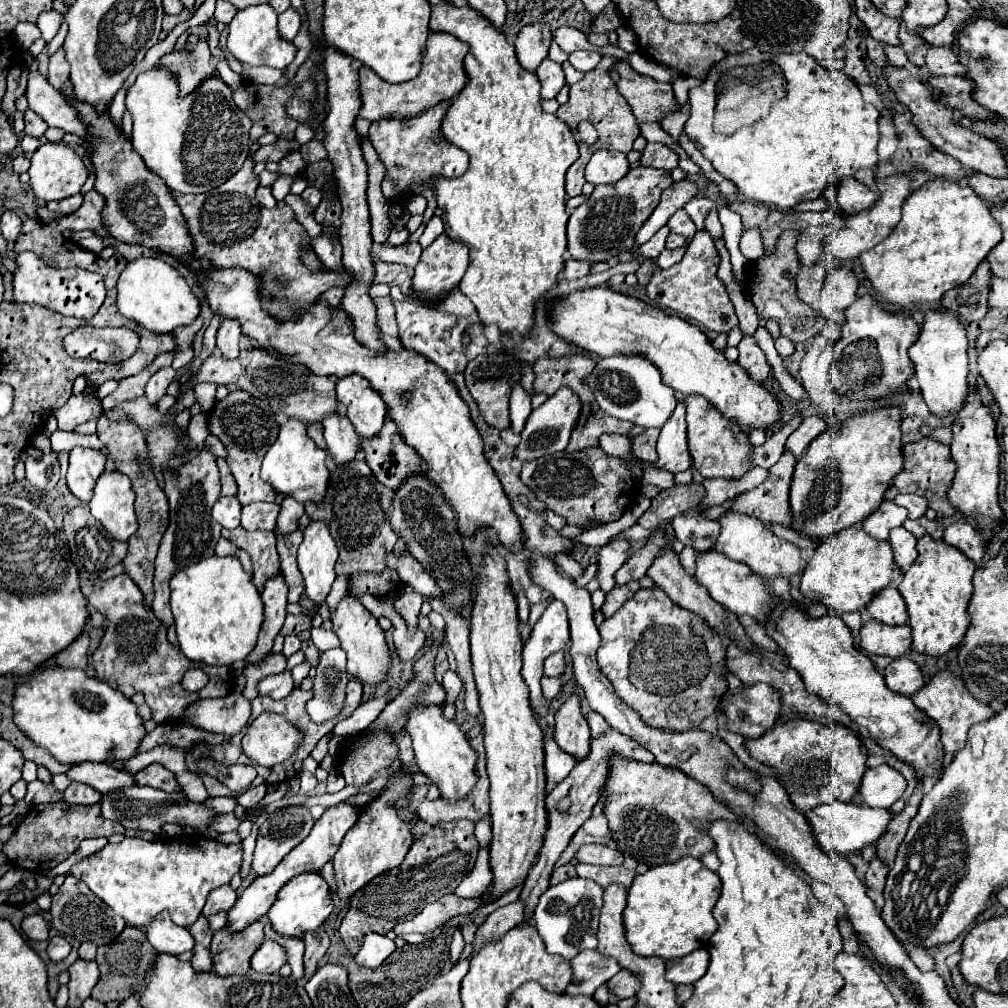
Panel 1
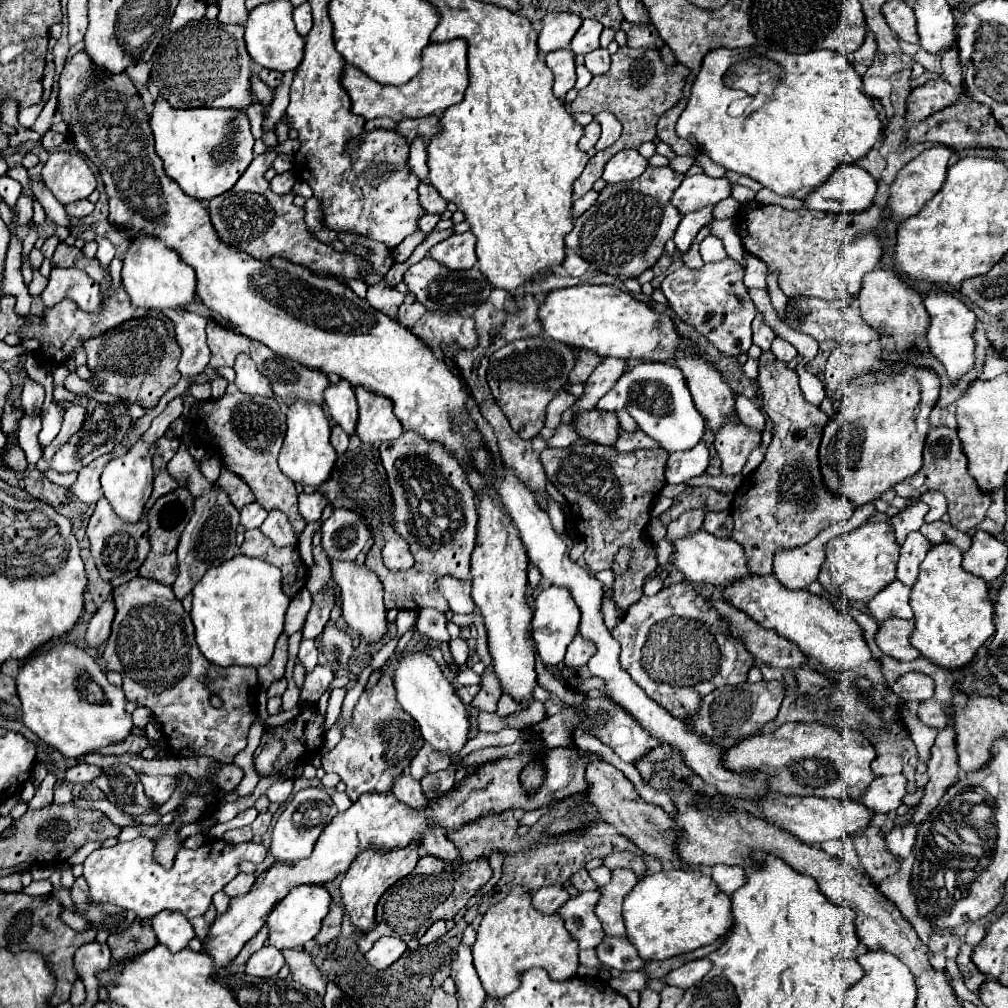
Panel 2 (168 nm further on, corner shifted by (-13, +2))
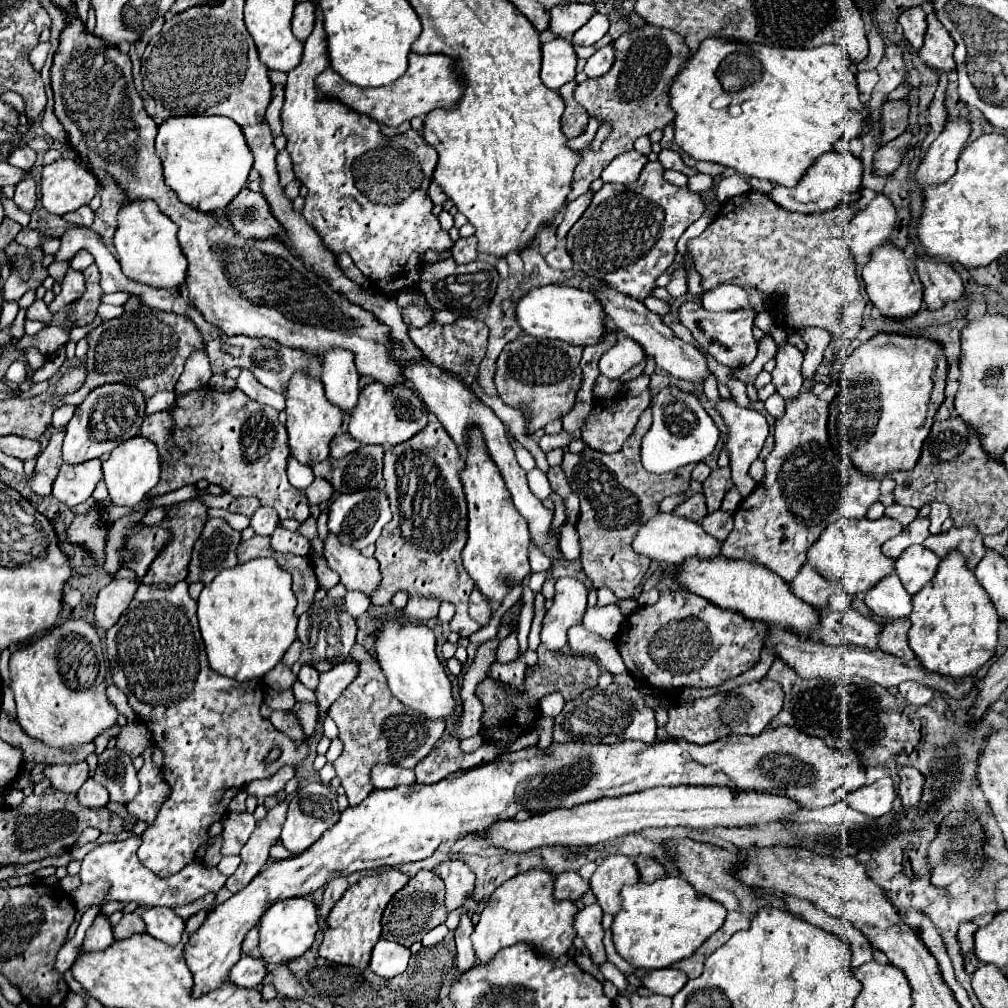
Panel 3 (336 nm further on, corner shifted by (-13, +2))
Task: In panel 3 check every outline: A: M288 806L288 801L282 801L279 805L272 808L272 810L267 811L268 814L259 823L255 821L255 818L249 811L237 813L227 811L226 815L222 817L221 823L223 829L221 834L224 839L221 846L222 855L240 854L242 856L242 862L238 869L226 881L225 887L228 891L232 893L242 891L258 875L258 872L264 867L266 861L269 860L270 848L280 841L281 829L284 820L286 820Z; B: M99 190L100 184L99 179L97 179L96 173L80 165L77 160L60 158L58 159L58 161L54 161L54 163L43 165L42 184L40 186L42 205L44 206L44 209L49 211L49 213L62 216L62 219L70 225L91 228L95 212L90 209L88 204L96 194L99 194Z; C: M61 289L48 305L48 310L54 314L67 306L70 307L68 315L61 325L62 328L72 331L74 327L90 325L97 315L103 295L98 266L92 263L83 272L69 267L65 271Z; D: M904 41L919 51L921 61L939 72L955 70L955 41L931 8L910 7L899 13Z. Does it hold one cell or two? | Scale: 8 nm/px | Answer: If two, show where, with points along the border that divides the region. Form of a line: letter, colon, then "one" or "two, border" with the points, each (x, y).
A: two, border (257, 823), (239, 850), (239, 853)
B: two, border (87, 205), (82, 204), (74, 210), (69, 210), (60, 215)
C: two, border (83, 272), (85, 291), (79, 298), (68, 305)
D: two, border (927, 11), (925, 15), (925, 33), (919, 50)

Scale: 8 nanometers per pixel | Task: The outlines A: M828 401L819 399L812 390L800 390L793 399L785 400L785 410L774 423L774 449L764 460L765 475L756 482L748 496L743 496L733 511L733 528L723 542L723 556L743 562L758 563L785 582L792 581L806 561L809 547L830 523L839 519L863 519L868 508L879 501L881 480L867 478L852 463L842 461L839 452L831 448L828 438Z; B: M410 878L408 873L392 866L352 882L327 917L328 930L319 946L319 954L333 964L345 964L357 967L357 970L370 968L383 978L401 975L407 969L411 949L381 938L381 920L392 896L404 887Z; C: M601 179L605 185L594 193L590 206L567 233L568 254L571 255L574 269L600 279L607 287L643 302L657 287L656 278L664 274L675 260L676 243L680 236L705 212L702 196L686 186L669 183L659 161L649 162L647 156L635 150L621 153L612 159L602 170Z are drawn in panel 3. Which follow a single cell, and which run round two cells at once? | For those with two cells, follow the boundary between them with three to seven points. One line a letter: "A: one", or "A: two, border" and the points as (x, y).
A: one
B: two, border (381, 938), (371, 948), (368, 961), (369, 967)
C: two, border (649, 162), (633, 181), (628, 183), (607, 182), (605, 184)

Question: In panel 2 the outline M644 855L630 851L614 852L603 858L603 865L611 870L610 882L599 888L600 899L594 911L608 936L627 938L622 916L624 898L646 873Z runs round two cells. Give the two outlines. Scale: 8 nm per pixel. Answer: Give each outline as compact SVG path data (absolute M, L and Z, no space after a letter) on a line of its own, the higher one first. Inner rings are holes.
M630 851L614 852L603 858L603 865L608 869L628 868L634 871L634 874L642 878L646 873L646 865L643 859L644 855L630 853Z
M616 868L611 870L610 882L599 888L600 899L594 911L606 935L627 938L622 907L624 898L638 881L639 877L632 869Z

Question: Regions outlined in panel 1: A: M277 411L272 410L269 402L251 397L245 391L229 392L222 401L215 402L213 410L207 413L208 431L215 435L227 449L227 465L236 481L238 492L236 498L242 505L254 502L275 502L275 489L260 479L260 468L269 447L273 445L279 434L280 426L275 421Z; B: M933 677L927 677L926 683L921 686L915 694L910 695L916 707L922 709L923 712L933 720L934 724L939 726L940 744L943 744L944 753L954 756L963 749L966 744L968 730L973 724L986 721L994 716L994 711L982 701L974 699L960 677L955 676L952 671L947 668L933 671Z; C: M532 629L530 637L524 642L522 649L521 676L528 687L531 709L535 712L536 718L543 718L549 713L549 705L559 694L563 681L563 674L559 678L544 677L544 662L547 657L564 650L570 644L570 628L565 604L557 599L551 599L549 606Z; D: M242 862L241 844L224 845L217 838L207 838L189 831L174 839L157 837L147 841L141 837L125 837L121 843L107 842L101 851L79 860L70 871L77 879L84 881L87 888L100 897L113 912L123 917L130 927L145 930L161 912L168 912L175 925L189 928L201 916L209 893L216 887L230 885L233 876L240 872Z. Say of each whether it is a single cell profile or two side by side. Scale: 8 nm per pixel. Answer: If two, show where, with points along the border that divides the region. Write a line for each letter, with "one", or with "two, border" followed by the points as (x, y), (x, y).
A: one
B: one
C: two, border (543, 676), (540, 679), (541, 690), (551, 701)
D: one

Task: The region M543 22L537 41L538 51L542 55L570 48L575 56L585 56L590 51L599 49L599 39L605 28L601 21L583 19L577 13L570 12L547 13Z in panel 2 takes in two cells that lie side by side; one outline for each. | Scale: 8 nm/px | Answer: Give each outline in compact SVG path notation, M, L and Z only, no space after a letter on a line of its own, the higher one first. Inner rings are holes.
M551 12L546 14L543 22L537 47L542 55L547 55L550 51L569 48L570 41L583 23L583 18L577 13Z
M593 18L583 19L583 23L578 29L572 41L570 41L570 51L576 55L586 55L594 49L599 49L599 39L605 26L601 21Z

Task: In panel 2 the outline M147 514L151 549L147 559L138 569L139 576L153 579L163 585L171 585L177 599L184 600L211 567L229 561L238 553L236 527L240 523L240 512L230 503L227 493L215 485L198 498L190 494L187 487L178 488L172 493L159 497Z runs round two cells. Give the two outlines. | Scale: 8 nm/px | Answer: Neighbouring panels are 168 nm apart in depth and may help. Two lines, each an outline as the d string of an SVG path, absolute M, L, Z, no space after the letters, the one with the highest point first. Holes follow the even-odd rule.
M213 486L209 492L194 500L194 511L182 532L177 547L179 573L171 586L177 599L184 600L211 567L229 561L238 553L236 527L240 523L240 512L233 507L227 493Z
M178 488L172 493L163 495L156 500L156 504L147 513L149 524L149 541L151 549L147 559L138 569L139 576L158 581L163 585L173 585L179 573L177 547L182 532L186 528L194 511L195 497L190 494L188 488Z

